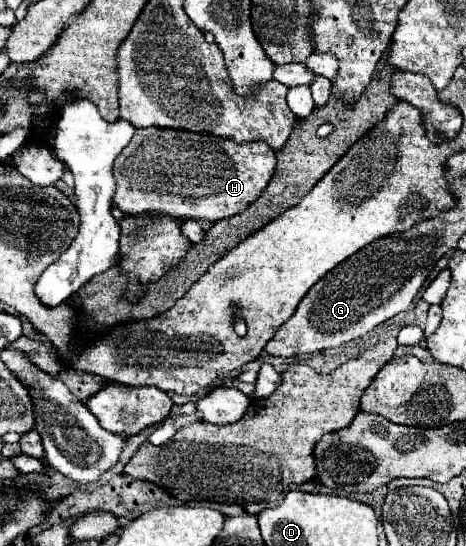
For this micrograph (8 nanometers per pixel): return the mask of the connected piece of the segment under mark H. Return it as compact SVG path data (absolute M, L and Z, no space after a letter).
M147 127L137 129L135 137L115 159L115 179L117 191L113 205L123 213L163 213L173 219L197 219L197 221L219 221L231 217L231 213L243 211L253 203L259 193L269 183L275 171L275 151L265 141L251 141L247 145L237 145L221 137L211 137L209 133L193 133L181 129Z

